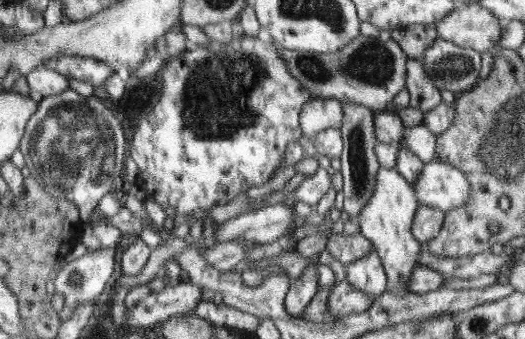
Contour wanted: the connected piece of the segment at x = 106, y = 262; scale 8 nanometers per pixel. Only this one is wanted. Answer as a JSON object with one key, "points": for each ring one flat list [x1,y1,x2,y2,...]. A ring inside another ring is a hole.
{"points":[[116,246,90,250,64,265,54,278,53,290,65,297,64,305,74,313,77,304,95,301,105,290,115,267]]}

